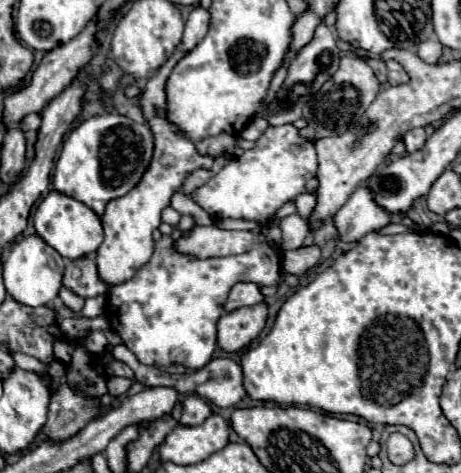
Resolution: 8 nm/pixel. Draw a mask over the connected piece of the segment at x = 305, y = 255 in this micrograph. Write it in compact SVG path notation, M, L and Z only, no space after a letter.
M302 247L294 251L284 251L282 253L282 271L290 275L302 275L310 267L314 267L320 259L320 249L318 247Z

